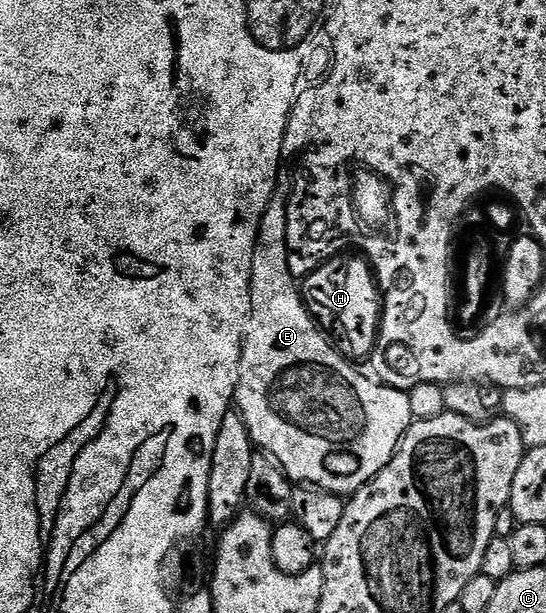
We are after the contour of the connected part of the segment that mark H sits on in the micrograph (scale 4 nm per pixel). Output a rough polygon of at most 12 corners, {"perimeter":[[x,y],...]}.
{"perimeter":[[338,254],[303,279],[307,309],[348,358],[377,345],[369,261]]}

